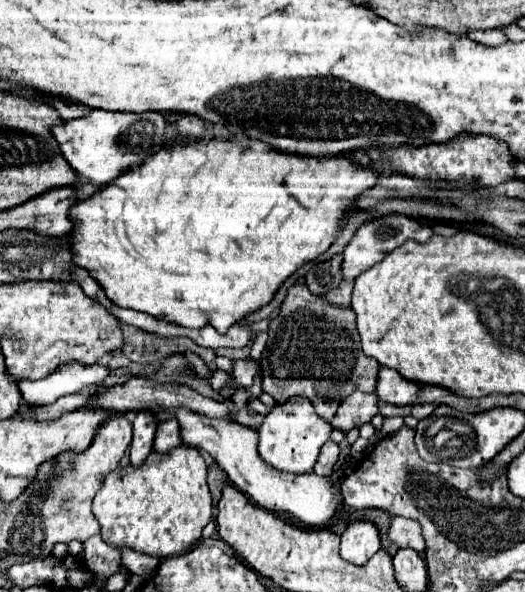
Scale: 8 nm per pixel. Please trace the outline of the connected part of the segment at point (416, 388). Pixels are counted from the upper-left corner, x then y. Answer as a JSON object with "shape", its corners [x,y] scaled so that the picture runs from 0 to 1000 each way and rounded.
{"shape":[[[726,618],[726,632],[718,639],[718,669],[730,679],[756,682],[756,686],[787,682],[798,672],[802,659],[806,659],[806,649],[783,645],[783,642],[775,645],[775,639],[768,639],[756,625]]]}

